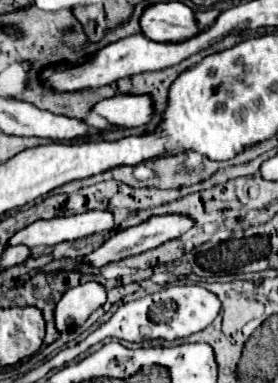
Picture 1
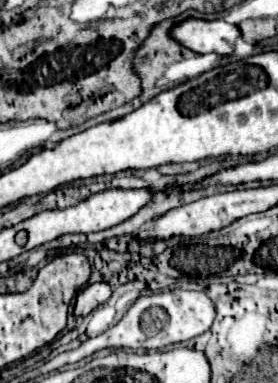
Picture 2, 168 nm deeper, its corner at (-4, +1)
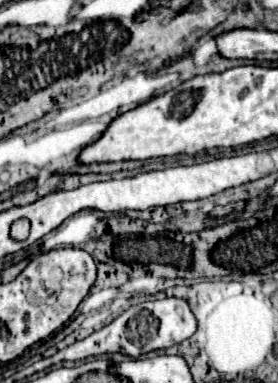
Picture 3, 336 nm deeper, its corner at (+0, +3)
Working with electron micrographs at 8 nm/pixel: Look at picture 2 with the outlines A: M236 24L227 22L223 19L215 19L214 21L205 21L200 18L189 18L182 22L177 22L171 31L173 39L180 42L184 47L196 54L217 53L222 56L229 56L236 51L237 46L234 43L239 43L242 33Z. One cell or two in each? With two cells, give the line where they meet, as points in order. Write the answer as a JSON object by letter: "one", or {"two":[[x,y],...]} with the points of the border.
{"A":"one"}

